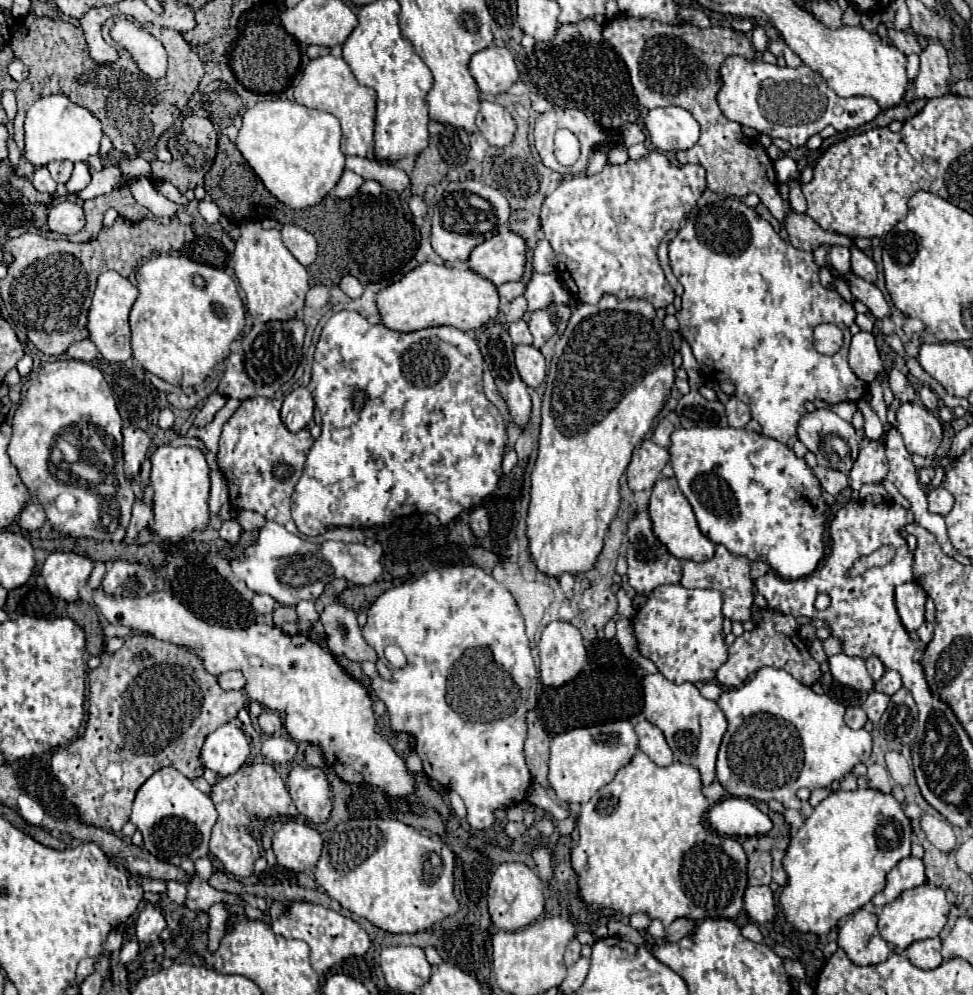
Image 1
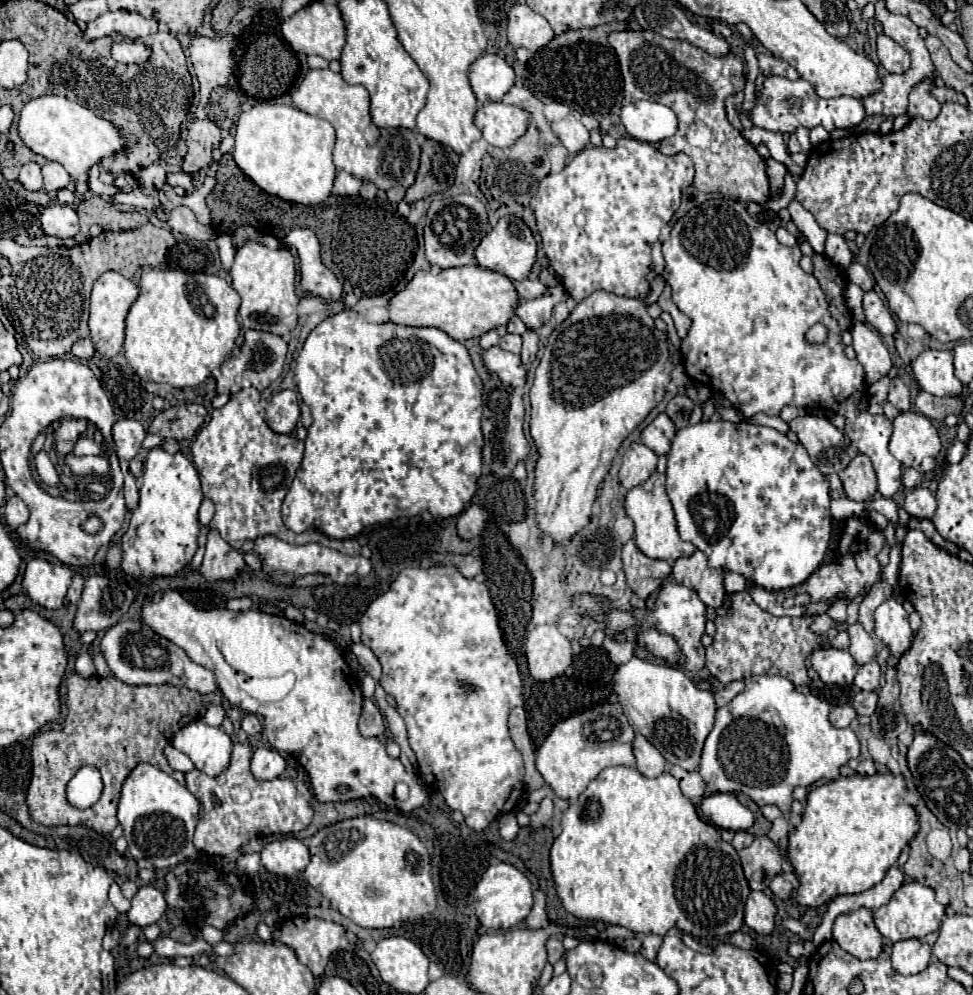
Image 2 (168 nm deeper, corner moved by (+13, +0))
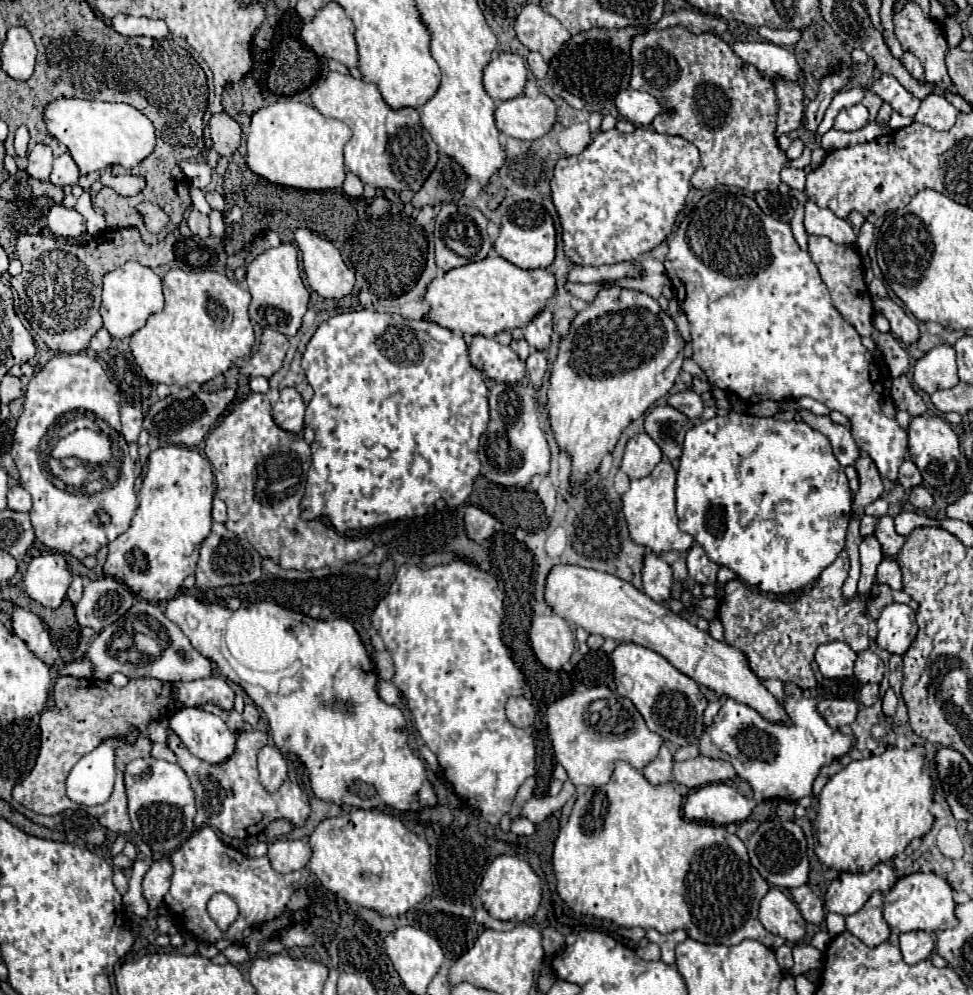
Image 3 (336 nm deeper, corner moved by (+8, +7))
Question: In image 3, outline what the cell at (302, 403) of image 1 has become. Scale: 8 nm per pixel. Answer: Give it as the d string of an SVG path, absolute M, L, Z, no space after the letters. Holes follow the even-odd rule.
M284 388L280 390L278 402L272 406L272 416L280 428L288 432L300 432L304 426L304 410L306 404L302 396L294 388Z

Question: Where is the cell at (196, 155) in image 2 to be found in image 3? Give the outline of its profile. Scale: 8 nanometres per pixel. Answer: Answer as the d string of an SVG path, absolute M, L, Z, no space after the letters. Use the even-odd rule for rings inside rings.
M226 112L214 114L208 122L210 126L210 138L212 138L212 148L220 156L232 156L236 148L240 146L242 130L236 120L232 120Z

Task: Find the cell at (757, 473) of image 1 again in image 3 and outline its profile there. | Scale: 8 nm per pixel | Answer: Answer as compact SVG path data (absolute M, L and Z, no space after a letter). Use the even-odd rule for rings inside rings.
M730 412L728 416L714 416L706 422L700 422L692 426L686 432L684 444L682 444L682 456L680 456L680 468L678 468L678 478L676 478L676 512L680 518L680 530L692 534L702 548L706 550L708 558L720 566L728 566L738 574L738 578L750 586L760 588L762 592L768 594L792 594L808 584L816 582L816 578L822 574L830 562L838 556L838 552L844 548L846 540L846 528L850 522L850 488L846 474L842 466L836 462L830 442L826 436L820 432L812 430L804 422L794 422L794 420L780 420L780 418L758 418L758 416L746 416L738 412Z

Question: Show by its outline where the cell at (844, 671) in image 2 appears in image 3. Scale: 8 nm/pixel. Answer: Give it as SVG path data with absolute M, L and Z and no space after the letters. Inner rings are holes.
M846 642L822 644L816 650L816 664L824 678L848 678L854 672L856 652Z

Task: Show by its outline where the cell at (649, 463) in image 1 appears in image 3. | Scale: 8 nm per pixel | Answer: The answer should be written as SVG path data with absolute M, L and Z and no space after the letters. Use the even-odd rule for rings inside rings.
M642 432L628 440L620 468L628 474L628 478L644 478L654 470L660 460L662 450L648 434Z

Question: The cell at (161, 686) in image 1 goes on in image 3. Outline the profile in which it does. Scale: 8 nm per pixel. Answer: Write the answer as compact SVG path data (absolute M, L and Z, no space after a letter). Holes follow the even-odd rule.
M60 676L54 684L54 702L58 712L42 714L40 718L40 754L36 758L36 764L32 772L14 786L12 794L14 800L22 806L44 814L54 816L64 810L78 810L84 808L76 802L72 802L66 796L64 782L72 766L88 752L92 752L96 746L100 746L108 738L128 738L132 734L132 728L138 728L138 738L130 744L124 742L114 750L116 754L116 786L110 796L110 800L102 806L84 808L88 814L98 818L98 822L116 832L124 834L130 832L130 818L126 810L126 792L124 792L124 768L134 758L148 758L152 754L152 740L148 736L148 724L158 722L164 718L170 718L174 712L180 710L180 706L174 700L174 690L170 682L160 682L156 678L138 678L130 680L128 686L116 688L108 680L98 678L74 678L74 676Z

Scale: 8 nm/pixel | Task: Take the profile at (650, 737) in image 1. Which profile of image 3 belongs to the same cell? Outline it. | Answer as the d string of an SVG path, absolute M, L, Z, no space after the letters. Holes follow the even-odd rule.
M662 746L658 756L644 768L644 776L654 784L670 782L672 780L672 764L674 764L672 752L666 746Z

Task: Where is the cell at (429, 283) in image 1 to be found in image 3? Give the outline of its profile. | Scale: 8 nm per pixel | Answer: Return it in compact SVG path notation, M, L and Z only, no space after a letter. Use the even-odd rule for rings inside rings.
M488 256L436 276L426 286L424 302L428 302L430 312L424 318L452 332L490 338L500 330L512 332L514 328L526 326L554 292L556 282L548 270L522 270L500 256Z

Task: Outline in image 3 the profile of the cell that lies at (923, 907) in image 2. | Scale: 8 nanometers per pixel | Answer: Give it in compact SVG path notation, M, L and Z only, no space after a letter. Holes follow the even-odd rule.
M910 874L902 876L888 894L884 894L884 920L890 928L898 928L900 932L924 930L924 932L940 932L954 926L954 900L950 884L936 874Z

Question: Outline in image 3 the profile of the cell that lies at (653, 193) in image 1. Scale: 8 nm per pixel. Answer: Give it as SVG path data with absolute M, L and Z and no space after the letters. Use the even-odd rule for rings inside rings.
M636 128L632 134L618 130L596 132L588 148L578 156L564 156L554 166L550 180L552 202L562 226L566 256L580 266L620 264L640 260L670 234L678 212L690 192L690 178L700 164L698 148L678 136L664 136L650 128Z

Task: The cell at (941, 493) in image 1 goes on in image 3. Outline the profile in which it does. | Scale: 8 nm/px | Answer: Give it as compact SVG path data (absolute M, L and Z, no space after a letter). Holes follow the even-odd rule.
M916 486L910 490L910 504L916 506L918 510L928 510L934 504L934 496L926 486Z

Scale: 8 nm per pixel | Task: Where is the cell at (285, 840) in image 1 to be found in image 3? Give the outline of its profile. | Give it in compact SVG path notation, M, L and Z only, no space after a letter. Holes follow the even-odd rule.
M278 840L268 846L268 858L276 872L292 872L304 868L312 858L312 848L306 840Z

